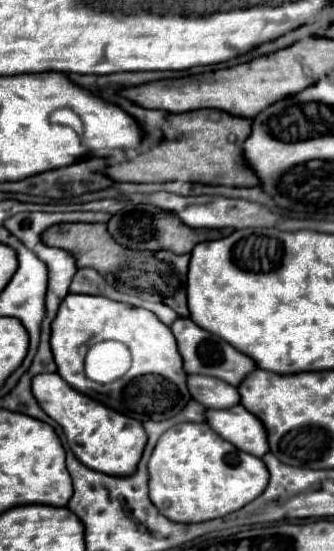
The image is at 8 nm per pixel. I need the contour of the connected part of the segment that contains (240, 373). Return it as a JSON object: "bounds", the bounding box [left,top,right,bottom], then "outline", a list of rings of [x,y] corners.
{"bounds":[171,318,257,386],"outline":[[[189,318],[175,320],[175,324],[171,326],[171,330],[173,330],[175,338],[177,338],[179,352],[183,356],[183,368],[185,368],[187,374],[213,376],[213,378],[219,378],[219,380],[229,382],[231,386],[239,386],[241,380],[257,368],[257,364],[249,356],[245,356],[243,352],[239,352],[237,348],[233,348],[229,342],[221,340],[219,336],[215,336],[215,334],[199,328]]]}

